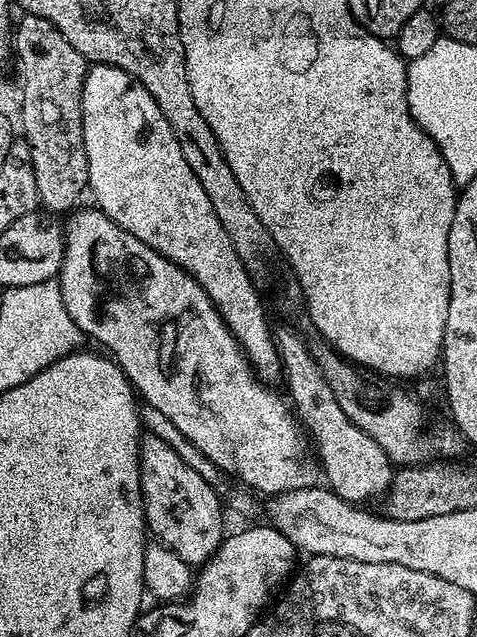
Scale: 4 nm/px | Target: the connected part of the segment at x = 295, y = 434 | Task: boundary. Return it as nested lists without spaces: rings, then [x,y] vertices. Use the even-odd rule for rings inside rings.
[[[76,210],[68,216],[70,219],[68,223],[66,221],[63,229],[65,252],[61,262],[59,282],[63,293],[63,305],[67,305],[67,313],[71,313],[71,321],[75,321],[75,325],[79,325],[82,336],[89,338],[90,335],[95,342],[102,343],[106,347],[102,348],[108,352],[114,363],[119,364],[122,373],[128,377],[129,384],[133,386],[134,392],[144,402],[155,405],[155,409],[159,409],[159,413],[164,413],[181,430],[183,437],[187,437],[187,441],[191,441],[191,445],[195,445],[195,449],[199,449],[199,453],[203,453],[203,457],[207,457],[207,461],[211,461],[220,471],[225,472],[226,476],[232,477],[238,484],[252,489],[261,497],[314,486],[314,464],[312,462],[309,464],[305,460],[305,443],[307,447],[307,439],[299,426],[298,420],[295,418],[294,412],[291,410],[290,404],[284,398],[281,400],[269,388],[272,386],[266,385],[257,378],[253,368],[250,367],[248,360],[245,358],[241,346],[237,344],[237,339],[229,332],[229,326],[225,324],[223,317],[215,309],[211,297],[207,297],[203,285],[199,285],[199,281],[195,281],[182,267],[175,265],[167,257],[155,253],[155,249],[143,245],[143,241],[139,241],[139,237],[135,237],[123,230],[121,226],[115,225],[101,210],[81,210]]]

